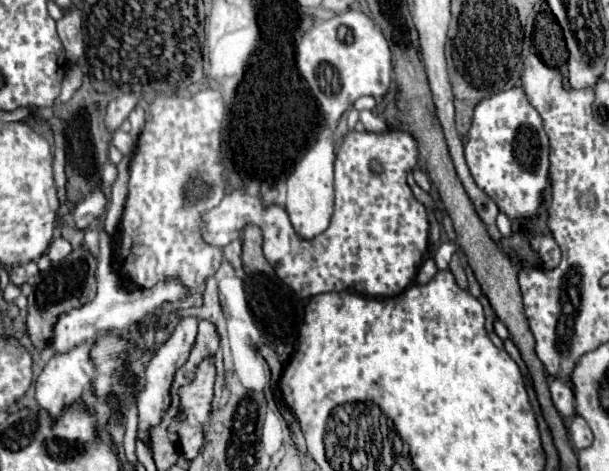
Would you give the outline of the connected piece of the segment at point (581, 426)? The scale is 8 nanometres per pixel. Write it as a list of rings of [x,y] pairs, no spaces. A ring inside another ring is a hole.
[[[574,416],[568,432],[570,432],[570,438],[572,438],[572,442],[578,450],[588,448],[592,444],[592,430],[590,430],[588,422],[582,416]]]

